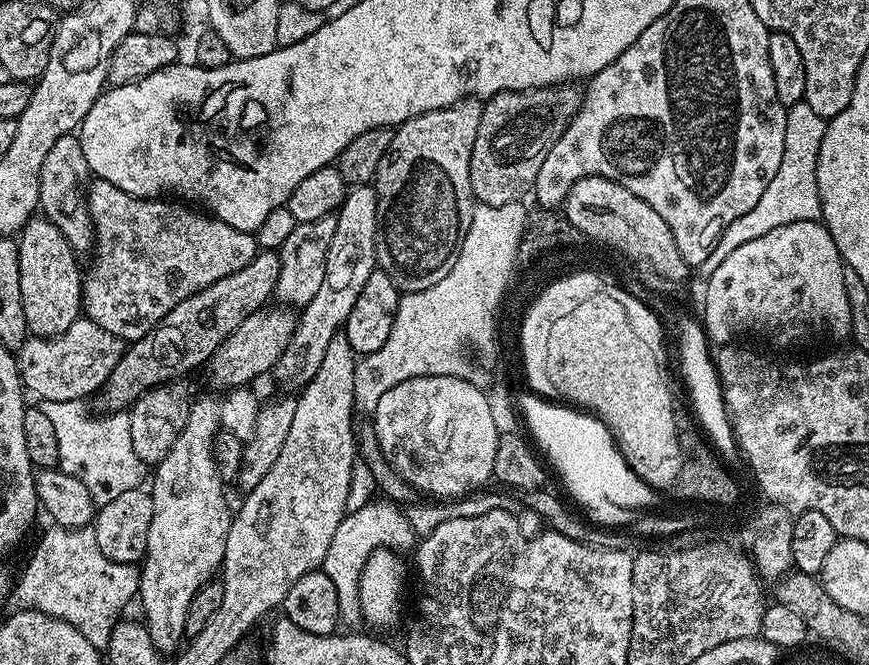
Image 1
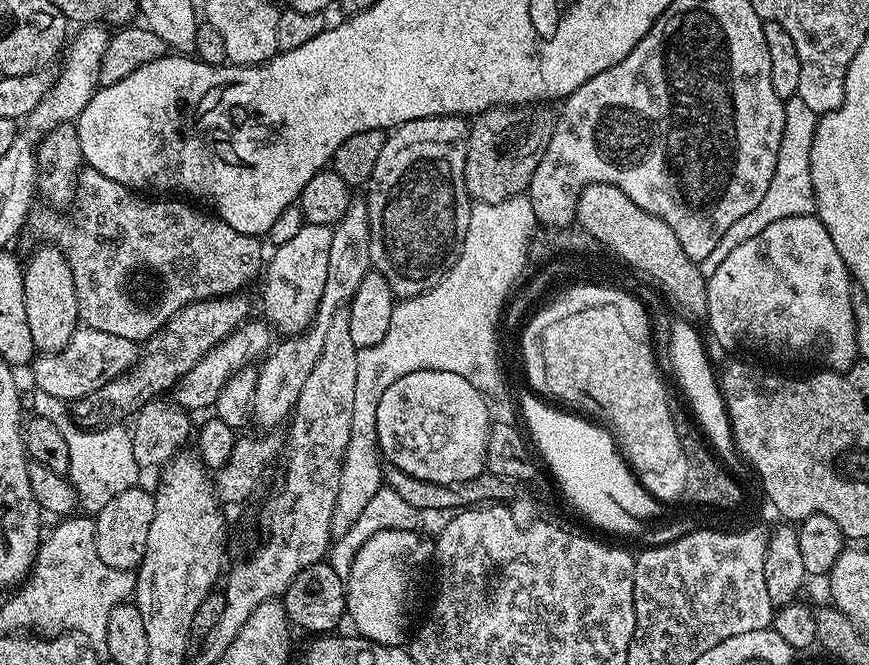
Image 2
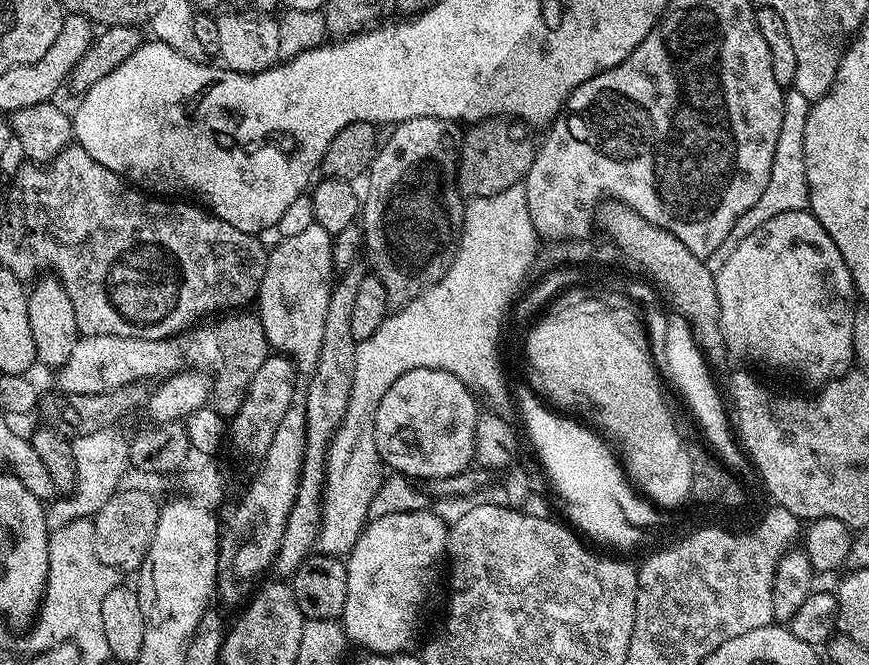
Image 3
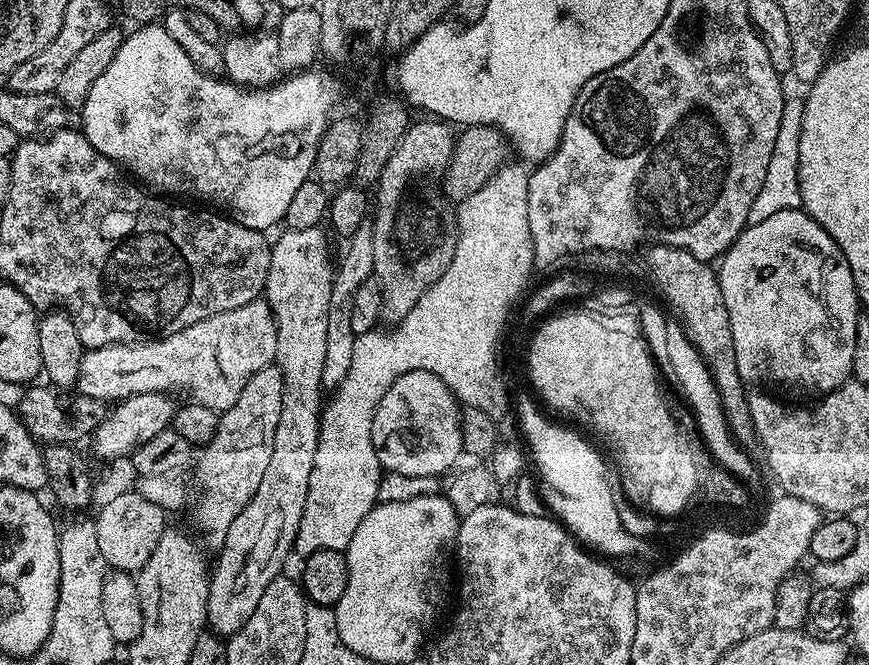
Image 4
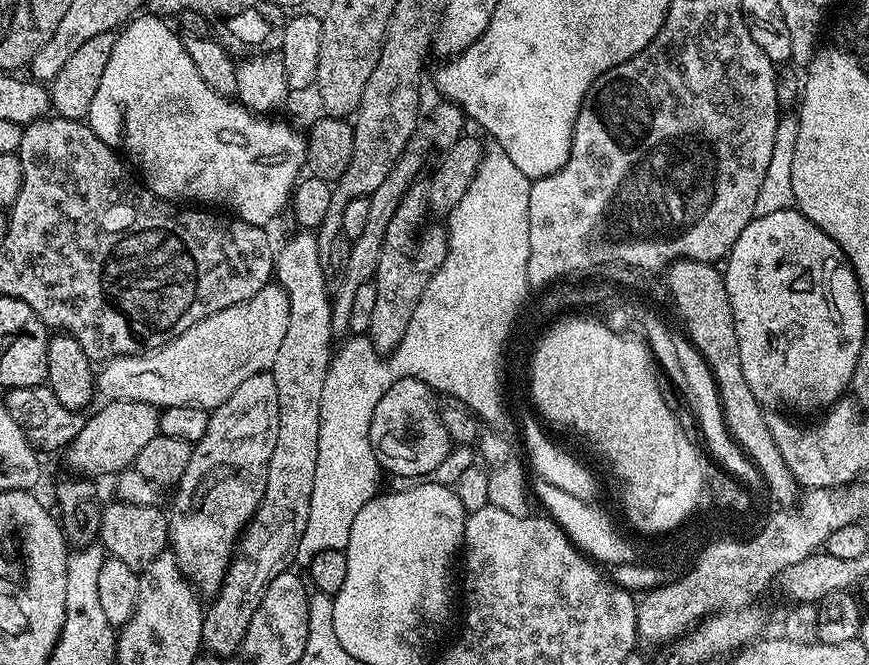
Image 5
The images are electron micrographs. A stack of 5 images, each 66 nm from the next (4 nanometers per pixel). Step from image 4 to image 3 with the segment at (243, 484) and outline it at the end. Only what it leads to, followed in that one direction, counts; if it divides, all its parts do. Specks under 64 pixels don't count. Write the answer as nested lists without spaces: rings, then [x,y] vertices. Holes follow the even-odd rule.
[[[269,354],[266,362],[254,374],[244,395],[242,406],[230,420],[230,444],[233,444],[244,456],[263,458],[270,446],[270,438],[274,438],[274,430],[278,430],[278,422],[282,422],[286,410],[290,410],[290,402],[298,390],[298,373],[287,356]]]

